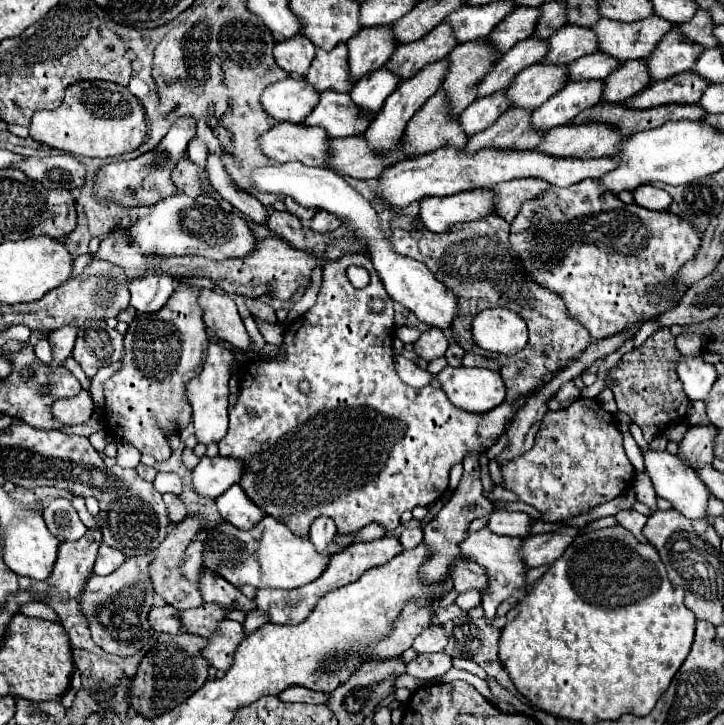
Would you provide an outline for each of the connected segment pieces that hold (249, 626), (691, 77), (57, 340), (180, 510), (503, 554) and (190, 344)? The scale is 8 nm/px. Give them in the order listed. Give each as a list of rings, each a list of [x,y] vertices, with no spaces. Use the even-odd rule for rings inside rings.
[[[252,610],[248,616],[246,616],[246,620],[244,620],[244,634],[246,636],[250,636],[250,634],[254,634],[260,626],[264,626],[268,622],[268,618],[264,618],[262,614],[258,614],[258,610]]]
[[[682,72],[662,82],[650,82],[650,86],[646,86],[642,92],[622,102],[620,106],[632,110],[648,110],[666,104],[696,104],[706,86],[708,82],[702,80],[698,74]]]
[[[60,326],[60,330],[52,330],[48,334],[48,342],[52,346],[52,356],[54,356],[50,366],[60,366],[72,354],[74,340],[76,340],[74,326]]]
[[[164,494],[164,502],[166,502],[166,508],[168,508],[168,512],[170,512],[170,522],[172,524],[178,524],[178,522],[182,522],[184,518],[186,518],[186,506],[178,500],[178,496],[174,496],[174,494]]]
[[[482,528],[474,534],[470,534],[464,542],[460,542],[460,552],[462,556],[466,556],[468,560],[478,562],[486,574],[488,574],[488,586],[482,592],[482,608],[484,608],[484,618],[492,620],[496,614],[496,608],[502,600],[506,600],[514,590],[524,588],[524,572],[526,566],[522,564],[520,556],[518,556],[518,548],[520,548],[522,538],[512,538],[512,536],[498,536],[494,532],[490,532],[488,528]]]
[[[180,282],[168,304],[152,314],[138,314],[124,334],[122,370],[104,382],[104,424],[116,440],[130,442],[142,454],[168,460],[172,450],[168,436],[186,428],[192,406],[186,398],[186,384],[198,376],[204,344],[208,342],[202,310],[196,302],[198,288]],[[160,354],[160,356],[152,356]]]

